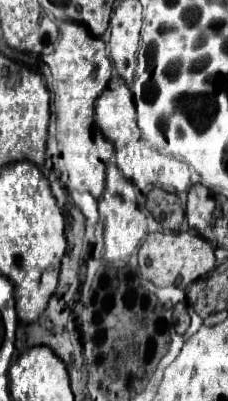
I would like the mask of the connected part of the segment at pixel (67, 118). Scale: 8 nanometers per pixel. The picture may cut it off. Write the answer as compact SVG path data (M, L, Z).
M77 21L59 23L59 39L55 49L43 55L43 61L51 67L53 81L53 107L55 107L55 127L57 143L61 153L61 163L67 171L67 187L77 191L89 191L99 197L105 189L105 165L113 157L113 143L105 137L95 137L95 99L105 89L111 79L113 65L105 49L105 41L87 31L85 25Z

